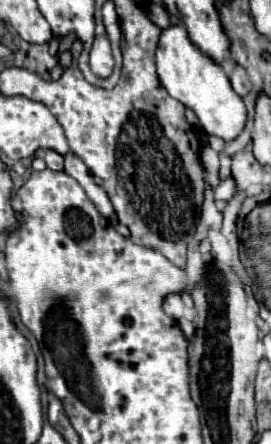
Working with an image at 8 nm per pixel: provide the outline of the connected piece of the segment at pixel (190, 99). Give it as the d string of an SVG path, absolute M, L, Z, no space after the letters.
M177 24L169 26L161 32L159 44L157 44L157 76L163 84L163 88L169 92L171 98L179 100L187 108L191 108L201 128L207 134L219 136L223 140L233 140L241 134L247 122L247 110L241 100L241 96L235 94L235 90L229 84L229 78L225 76L223 68L215 64L211 58L207 58L189 38L187 30Z

